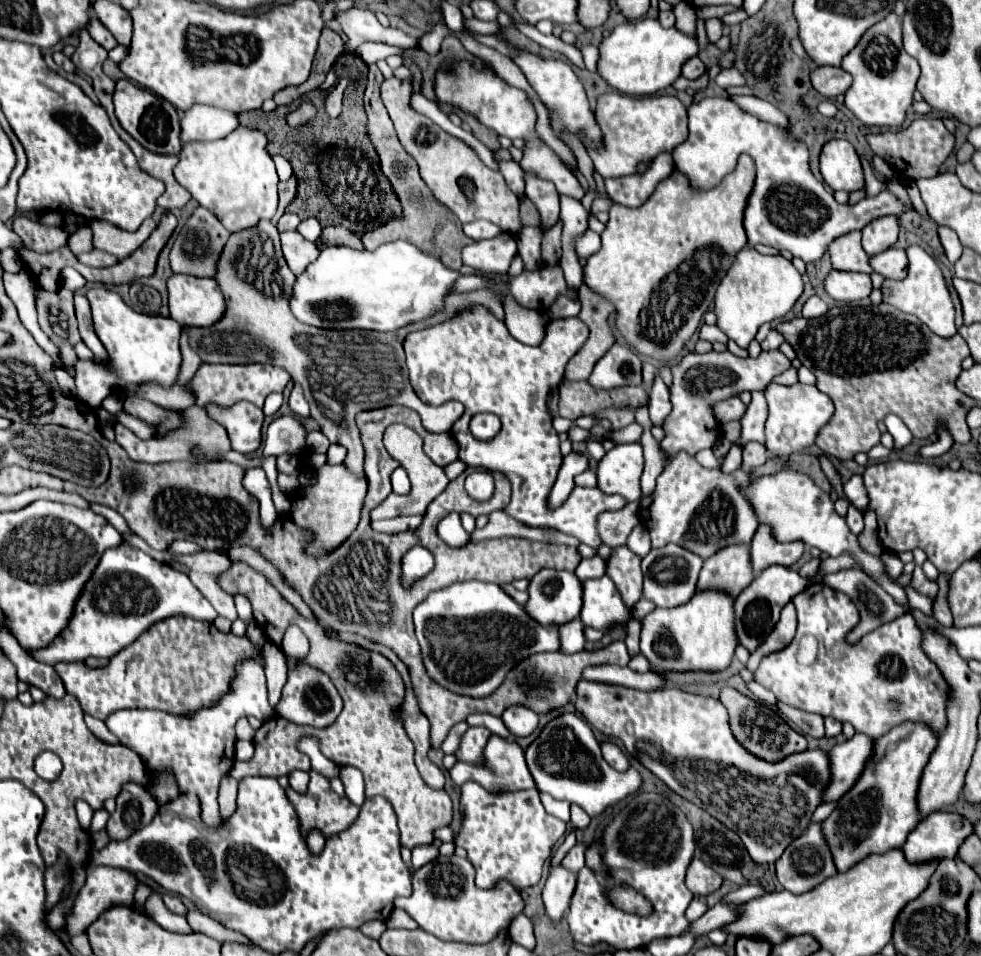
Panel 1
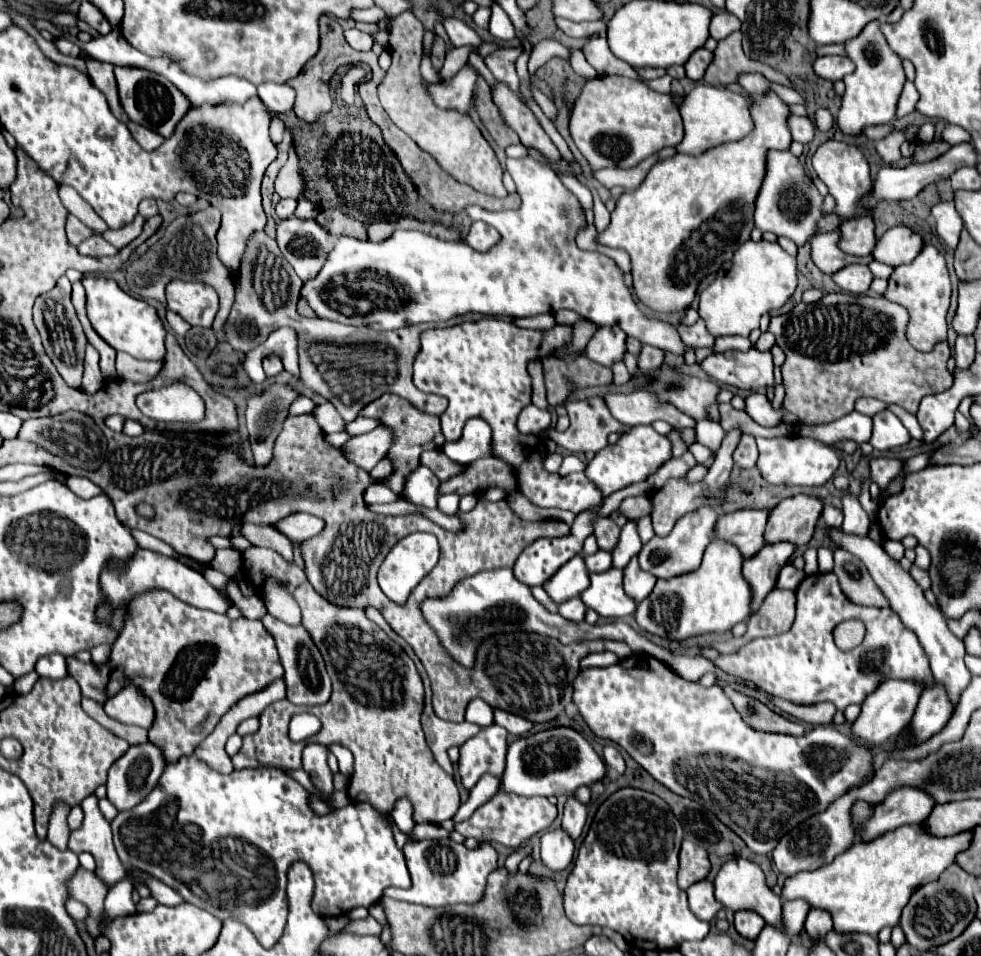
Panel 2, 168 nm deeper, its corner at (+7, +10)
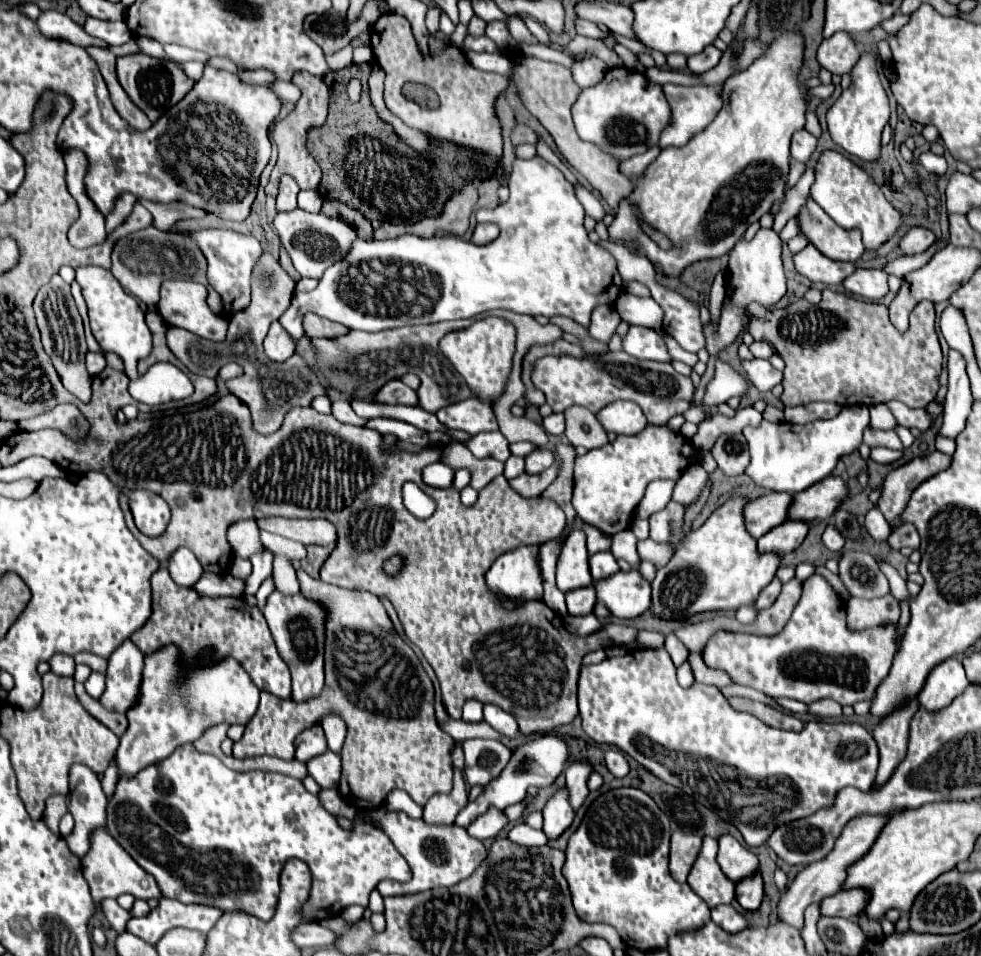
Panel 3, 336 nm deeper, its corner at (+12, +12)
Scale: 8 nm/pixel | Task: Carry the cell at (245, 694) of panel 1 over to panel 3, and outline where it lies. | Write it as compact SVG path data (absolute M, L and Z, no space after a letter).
M122 642L108 658L106 670L106 690L100 696L100 704L114 712L128 712L138 704L140 684L142 684L144 656L130 644Z

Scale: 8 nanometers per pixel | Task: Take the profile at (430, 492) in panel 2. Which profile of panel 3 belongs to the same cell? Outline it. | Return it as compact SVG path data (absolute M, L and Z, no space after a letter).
M434 462L422 470L422 480L432 488L448 488L452 484L454 470L442 462Z

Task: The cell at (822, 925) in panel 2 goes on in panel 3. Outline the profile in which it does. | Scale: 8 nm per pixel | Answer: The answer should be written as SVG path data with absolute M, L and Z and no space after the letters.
M836 892L820 902L820 916L856 918L858 908L862 908L862 900L866 900L866 892Z

